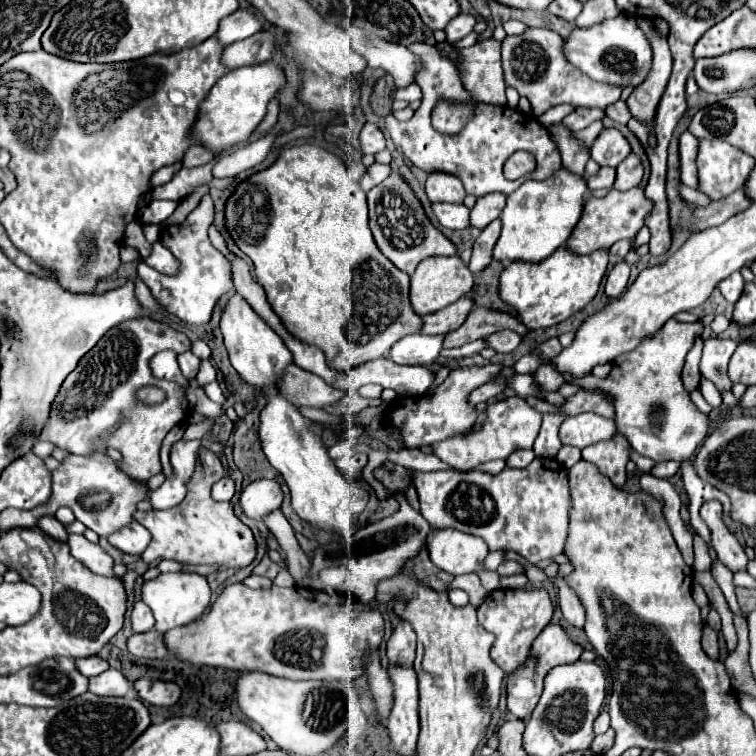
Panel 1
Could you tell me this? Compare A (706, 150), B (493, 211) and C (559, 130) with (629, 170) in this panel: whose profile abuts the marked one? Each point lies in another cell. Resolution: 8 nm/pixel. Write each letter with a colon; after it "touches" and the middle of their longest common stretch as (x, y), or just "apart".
A: apart
B: apart
C: apart

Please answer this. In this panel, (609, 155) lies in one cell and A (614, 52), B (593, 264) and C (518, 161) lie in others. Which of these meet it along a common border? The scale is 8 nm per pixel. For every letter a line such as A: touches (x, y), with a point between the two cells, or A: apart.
A: apart
B: apart
C: apart

